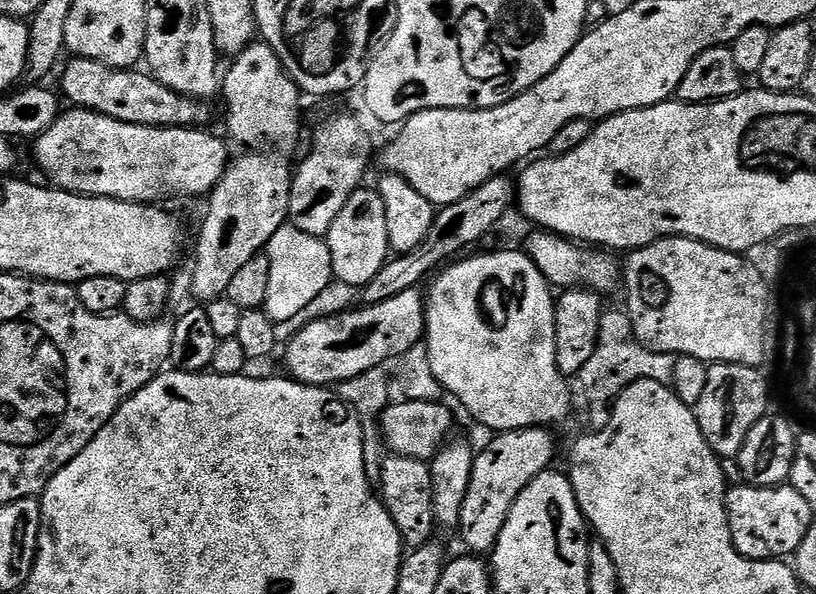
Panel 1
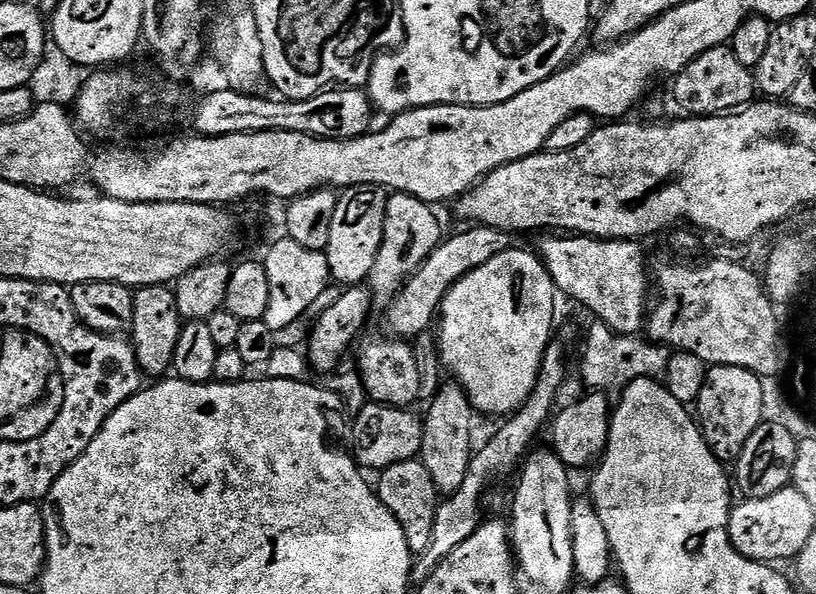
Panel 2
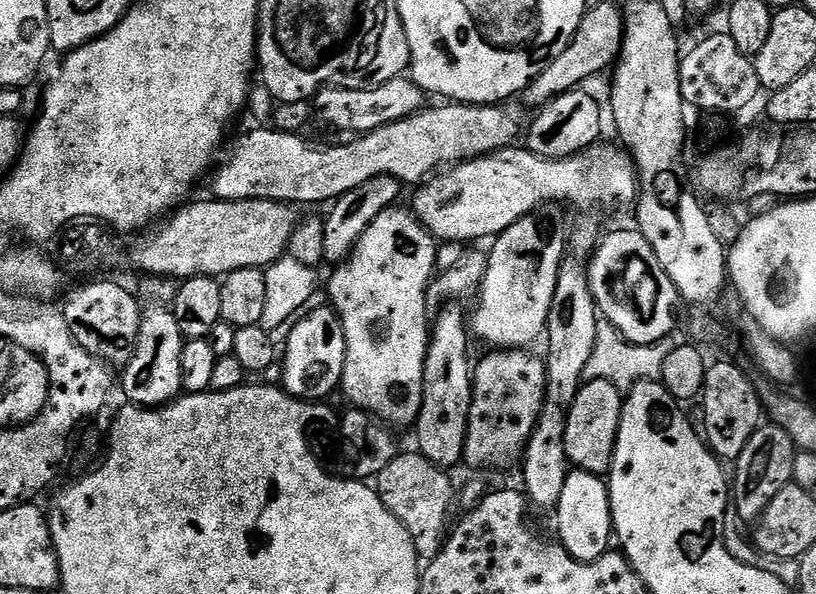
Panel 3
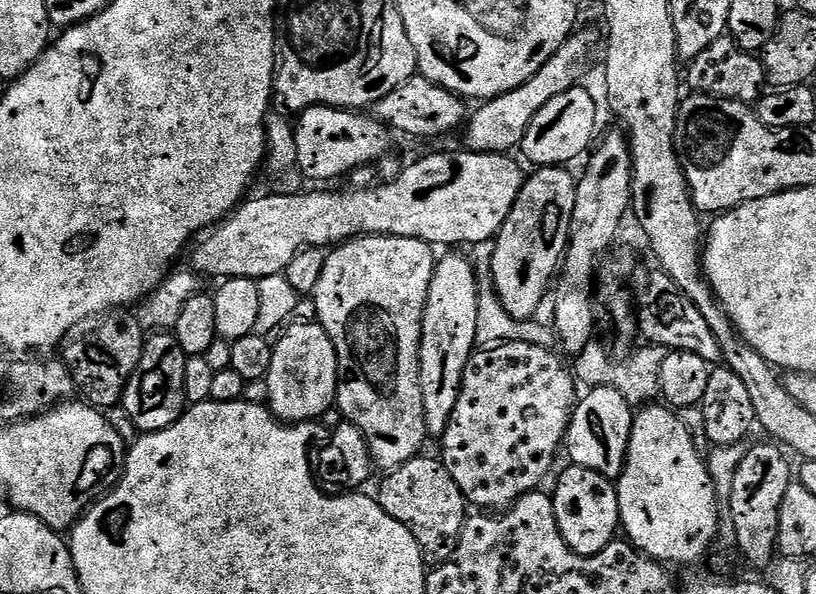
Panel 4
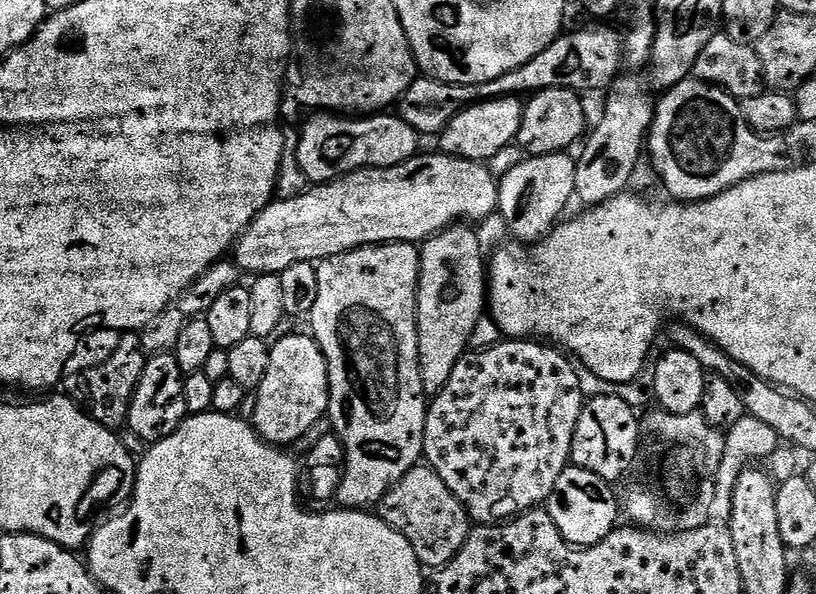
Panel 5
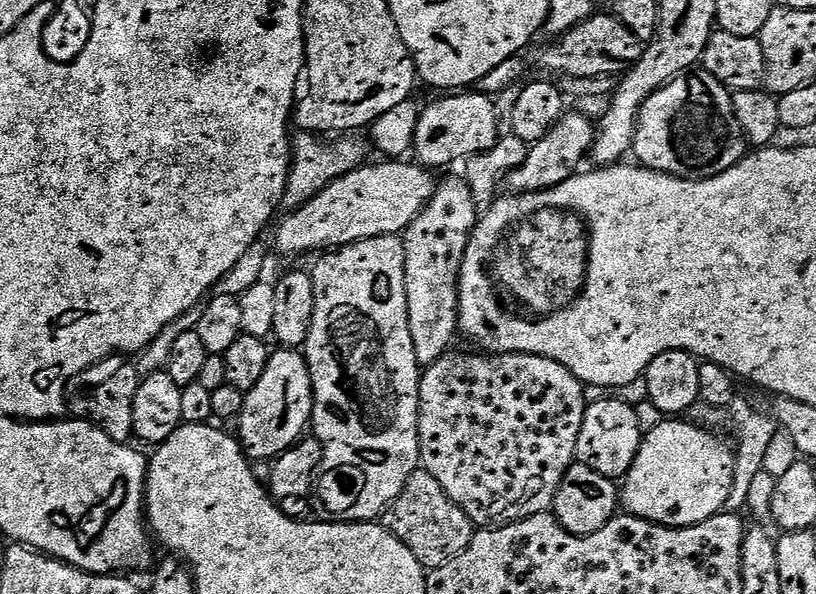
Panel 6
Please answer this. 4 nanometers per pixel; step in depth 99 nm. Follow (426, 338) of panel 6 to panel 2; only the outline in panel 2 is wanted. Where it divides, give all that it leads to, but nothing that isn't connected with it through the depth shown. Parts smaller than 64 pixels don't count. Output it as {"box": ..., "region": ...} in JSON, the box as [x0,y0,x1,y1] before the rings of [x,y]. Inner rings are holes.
{"box":[419,382,474,494],"region":[[[455,382],[441,383],[436,396],[427,405],[428,416],[423,417],[424,433],[419,459],[430,470],[430,478],[434,478],[434,486],[441,494],[451,494],[462,486],[466,478],[466,470],[472,461],[474,443],[472,444],[472,416],[474,409],[468,401],[463,388]]]}

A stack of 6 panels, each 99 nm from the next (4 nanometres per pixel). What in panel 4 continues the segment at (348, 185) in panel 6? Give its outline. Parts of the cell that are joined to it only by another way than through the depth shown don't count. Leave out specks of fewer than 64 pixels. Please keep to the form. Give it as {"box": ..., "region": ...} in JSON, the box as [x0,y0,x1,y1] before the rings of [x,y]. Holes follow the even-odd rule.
{"box":[191,150,525,281],"region":[[[463,150],[464,152],[432,152],[429,156],[424,156],[421,160],[416,160],[412,165],[404,166],[398,178],[388,183],[377,183],[375,186],[367,186],[364,188],[352,188],[348,192],[307,192],[301,191],[294,196],[278,196],[275,194],[267,194],[268,196],[260,196],[257,200],[248,198],[241,203],[240,207],[234,209],[224,220],[219,220],[210,228],[205,228],[199,236],[196,237],[191,245],[192,252],[191,267],[199,272],[205,278],[211,276],[220,276],[219,278],[250,278],[259,281],[262,278],[270,278],[271,276],[281,275],[290,266],[292,259],[296,257],[296,253],[306,248],[322,248],[327,249],[329,246],[339,246],[346,240],[355,240],[358,236],[401,236],[402,238],[418,238],[425,240],[426,243],[439,246],[439,244],[452,244],[448,246],[460,246],[456,244],[465,244],[471,246],[476,243],[493,239],[500,227],[506,222],[506,218],[510,214],[510,210],[514,206],[514,202],[518,198],[520,188],[524,185],[525,173],[520,173],[520,168],[511,159],[508,154],[499,152],[473,152],[471,150]]]}

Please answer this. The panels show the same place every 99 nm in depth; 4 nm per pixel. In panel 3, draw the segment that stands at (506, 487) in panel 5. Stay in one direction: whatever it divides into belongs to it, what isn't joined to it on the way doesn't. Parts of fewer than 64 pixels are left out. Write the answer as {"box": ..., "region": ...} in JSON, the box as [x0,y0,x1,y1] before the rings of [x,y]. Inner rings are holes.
{"box":[463,350,546,468],"region":[[[492,350],[489,353],[489,356],[475,361],[472,370],[472,401],[463,458],[463,463],[472,468],[496,468],[499,464],[519,465],[532,431],[536,429],[546,398],[545,361],[541,357],[539,360],[531,356],[528,350]]]}

